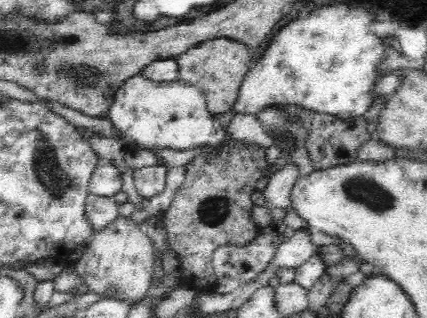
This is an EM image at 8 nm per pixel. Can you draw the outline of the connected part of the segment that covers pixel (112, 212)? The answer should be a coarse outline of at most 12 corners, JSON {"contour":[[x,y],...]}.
{"contour":[[90,194],[85,218],[93,235],[119,219],[113,198]]}

